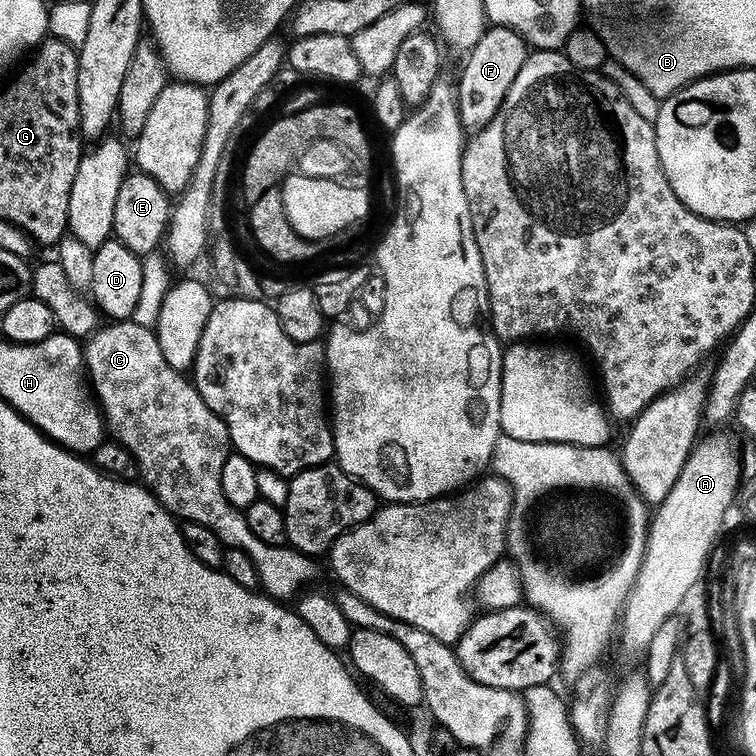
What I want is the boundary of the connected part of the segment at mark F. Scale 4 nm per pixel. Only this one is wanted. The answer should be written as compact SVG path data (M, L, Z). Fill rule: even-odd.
M506 26L485 27L483 34L473 48L467 49L464 69L460 72L460 81L455 81L456 109L460 115L460 124L469 133L475 134L487 126L490 118L498 114L522 62L530 54L530 46L517 32Z

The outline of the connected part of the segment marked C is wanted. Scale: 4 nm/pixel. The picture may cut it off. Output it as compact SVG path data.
M131 318L119 322L112 322L109 323L109 325L109 328L104 326L93 332L91 336L87 337L86 343L83 345L86 379L90 385L90 391L100 409L100 414L104 418L104 426L107 435L115 440L116 443L122 445L122 447L135 450L134 455L140 466L140 476L143 477L143 479L148 479L146 484L152 495L172 513L173 517L179 518L181 521L193 520L194 522L198 522L210 530L214 530L214 534L218 534L218 538L225 546L237 548L238 550L246 550L246 554L250 554L250 558L258 570L260 588L263 589L267 595L271 596L273 600L277 602L288 602L288 599L290 599L292 595L295 597L301 589L308 586L303 586L303 584L308 584L315 578L317 561L313 559L313 557L306 555L306 553L298 551L297 548L291 546L279 548L278 546L270 546L266 542L262 542L262 538L257 538L254 533L250 531L250 526L246 523L243 511L239 508L235 508L235 506L228 501L226 494L222 490L222 462L226 462L226 458L230 451L228 431L224 425L224 420L218 414L214 414L210 410L210 406L206 406L206 402L202 402L202 394L198 394L195 383L193 383L185 373L176 372L174 366L170 366L170 362L166 362L166 357L162 355L162 350L158 347L158 338L156 337L155 331L153 331L152 328L136 324Z

